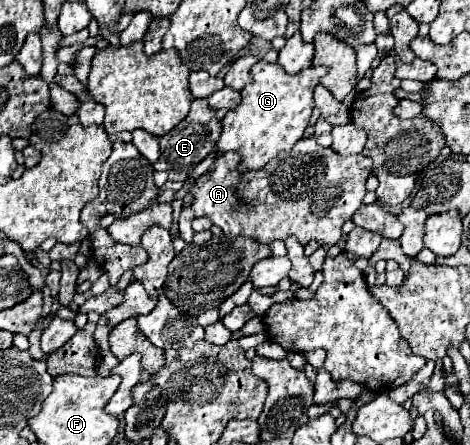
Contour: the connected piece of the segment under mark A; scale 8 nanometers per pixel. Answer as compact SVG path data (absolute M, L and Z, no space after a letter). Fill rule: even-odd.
M312 136L298 140L290 152L278 154L278 158L274 158L270 164L260 170L250 170L250 174L238 174L238 170L234 170L236 164L238 154L224 154L210 166L206 176L198 178L190 186L188 192L194 196L192 210L194 216L208 216L226 236L246 236L260 244L296 236L300 244L316 240L320 246L334 246L342 238L342 224L352 218L358 206L362 206L362 198L366 194L364 184L372 172L372 162L364 154L352 154L346 158L338 156L332 148L318 146Z

